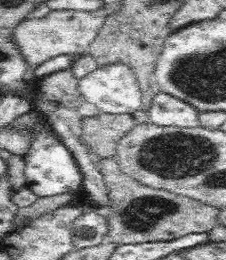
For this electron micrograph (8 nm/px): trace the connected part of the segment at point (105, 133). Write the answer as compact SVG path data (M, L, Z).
M147 111L132 114L106 114L83 118L79 129L80 138L100 159L114 156L115 146L134 126L150 122Z

